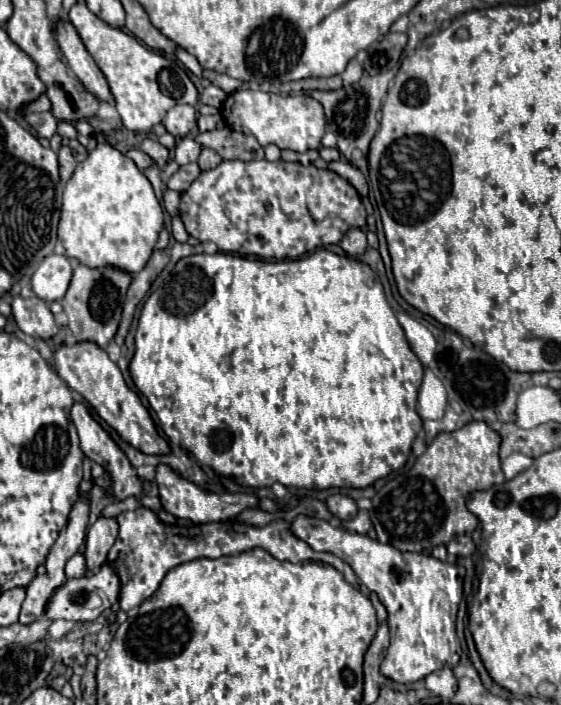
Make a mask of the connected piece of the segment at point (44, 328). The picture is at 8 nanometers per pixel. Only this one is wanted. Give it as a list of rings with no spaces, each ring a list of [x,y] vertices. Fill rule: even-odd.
[[[21,295],[13,297],[11,303],[13,317],[19,325],[19,329],[33,339],[49,339],[57,333],[57,325],[53,319],[53,313],[49,311],[49,305],[39,297],[23,299]]]

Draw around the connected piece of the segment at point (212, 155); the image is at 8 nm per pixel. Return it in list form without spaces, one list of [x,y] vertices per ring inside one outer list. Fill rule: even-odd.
[[[203,149],[201,151],[201,155],[199,155],[199,167],[201,167],[201,171],[207,171],[207,169],[213,169],[213,167],[217,167],[219,163],[221,163],[221,157],[213,151],[213,149]]]

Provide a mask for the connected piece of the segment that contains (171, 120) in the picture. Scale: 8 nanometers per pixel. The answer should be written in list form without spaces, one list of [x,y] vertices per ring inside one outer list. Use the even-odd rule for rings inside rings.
[[[175,105],[173,109],[167,111],[163,119],[163,125],[167,127],[167,131],[175,137],[185,137],[193,133],[195,123],[197,123],[197,115],[191,105]]]

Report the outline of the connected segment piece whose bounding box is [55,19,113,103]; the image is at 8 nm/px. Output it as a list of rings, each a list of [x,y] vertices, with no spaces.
[[[63,19],[57,21],[57,25],[55,25],[55,39],[57,39],[57,45],[59,45],[59,49],[61,49],[63,57],[65,57],[65,63],[71,69],[71,73],[93,95],[97,95],[101,101],[105,101],[105,103],[113,101],[103,73],[99,71],[99,67],[95,65],[95,61],[87,53],[85,45],[83,45],[77,29],[71,25],[71,21],[63,21]]]

